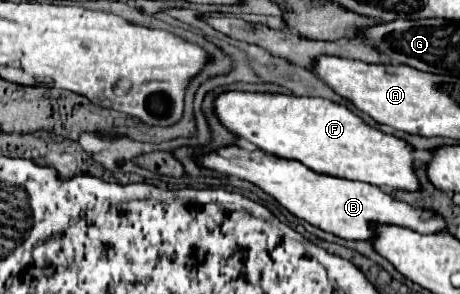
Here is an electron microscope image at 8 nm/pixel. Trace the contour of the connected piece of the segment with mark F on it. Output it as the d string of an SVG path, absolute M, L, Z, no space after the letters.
M229 90L215 96L217 120L235 136L249 140L259 150L299 160L307 168L337 178L369 182L387 190L417 190L419 180L413 172L411 148L395 136L389 136L347 110L325 98L271 94L271 92L239 92Z

